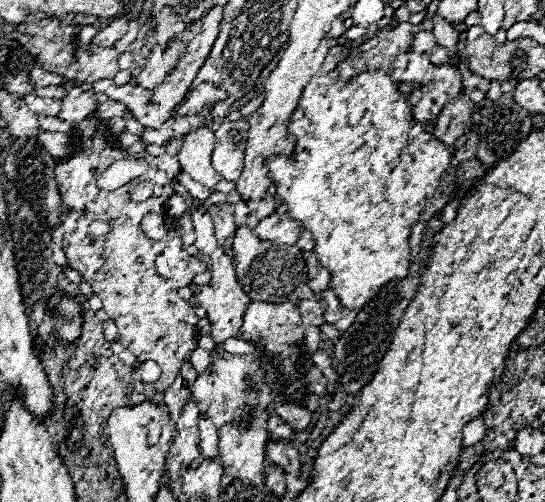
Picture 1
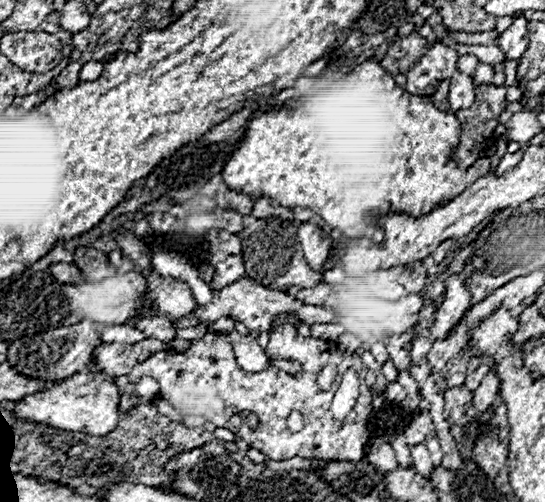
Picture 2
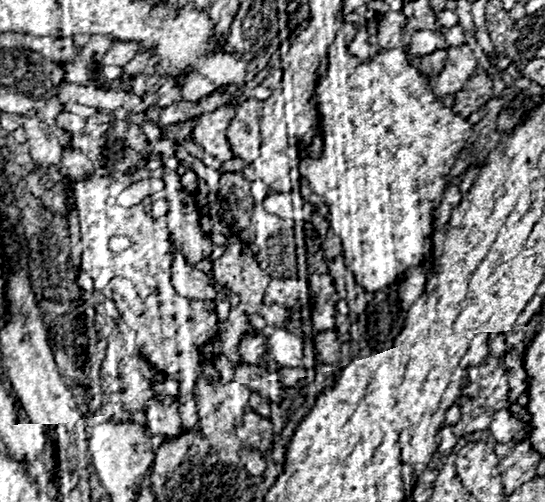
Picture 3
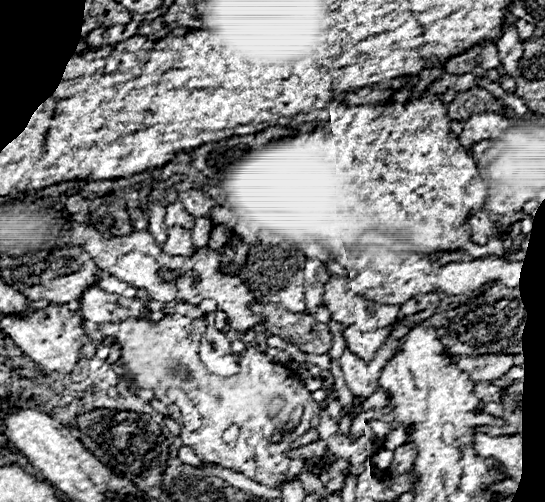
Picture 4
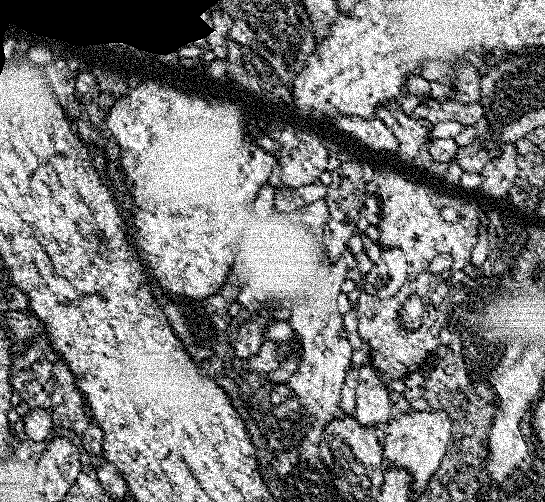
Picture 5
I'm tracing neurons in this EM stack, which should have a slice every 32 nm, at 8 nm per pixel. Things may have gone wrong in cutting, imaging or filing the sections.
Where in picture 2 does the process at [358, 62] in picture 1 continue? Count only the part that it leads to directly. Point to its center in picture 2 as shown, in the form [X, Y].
[478, 123]

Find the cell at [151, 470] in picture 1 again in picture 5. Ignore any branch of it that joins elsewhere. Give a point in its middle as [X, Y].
[418, 440]

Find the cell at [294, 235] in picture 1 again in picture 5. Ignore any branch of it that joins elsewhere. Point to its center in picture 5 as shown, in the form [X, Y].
[287, 200]

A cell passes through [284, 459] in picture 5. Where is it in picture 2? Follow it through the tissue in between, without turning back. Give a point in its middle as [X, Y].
[66, 274]

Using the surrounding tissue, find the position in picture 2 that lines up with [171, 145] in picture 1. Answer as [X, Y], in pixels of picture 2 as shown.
[409, 338]

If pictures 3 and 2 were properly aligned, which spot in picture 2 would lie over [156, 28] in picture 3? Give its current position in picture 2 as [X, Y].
[505, 360]

